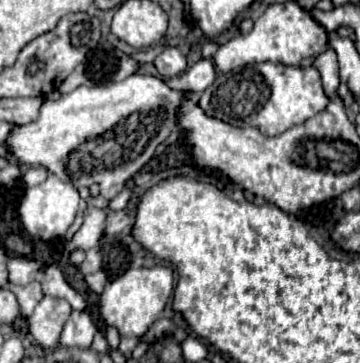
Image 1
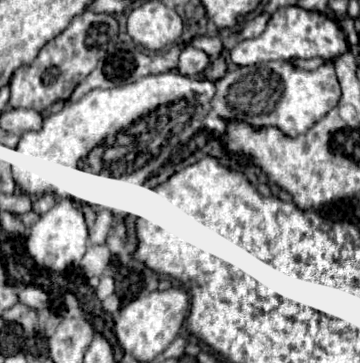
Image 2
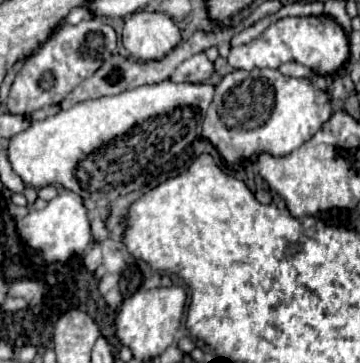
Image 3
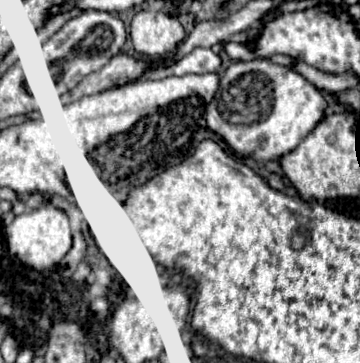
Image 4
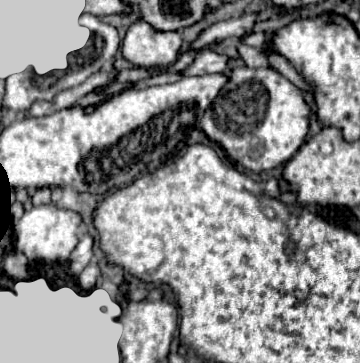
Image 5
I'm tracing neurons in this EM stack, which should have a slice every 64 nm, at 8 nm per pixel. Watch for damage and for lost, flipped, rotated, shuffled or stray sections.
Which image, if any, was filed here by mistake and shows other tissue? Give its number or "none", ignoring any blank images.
none

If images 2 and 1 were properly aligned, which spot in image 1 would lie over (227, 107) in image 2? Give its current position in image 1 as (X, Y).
(207, 112)

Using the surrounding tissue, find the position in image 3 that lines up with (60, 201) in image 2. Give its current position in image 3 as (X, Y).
(66, 189)

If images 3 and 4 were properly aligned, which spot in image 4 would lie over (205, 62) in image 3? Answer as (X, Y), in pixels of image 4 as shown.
(205, 57)

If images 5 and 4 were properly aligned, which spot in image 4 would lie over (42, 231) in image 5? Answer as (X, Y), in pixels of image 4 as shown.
(31, 237)

